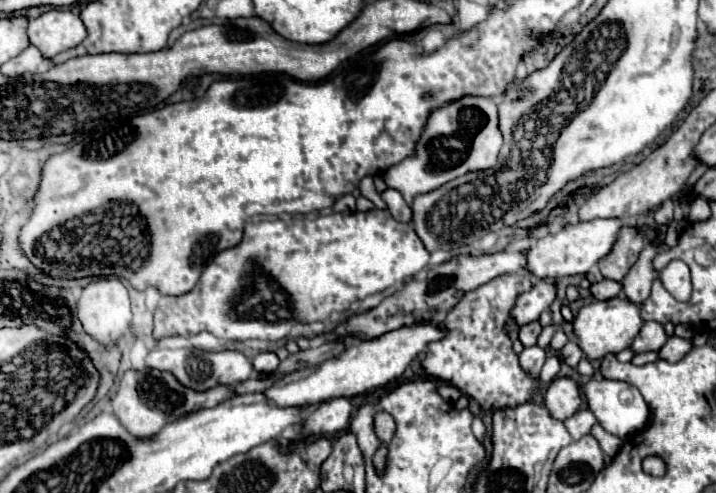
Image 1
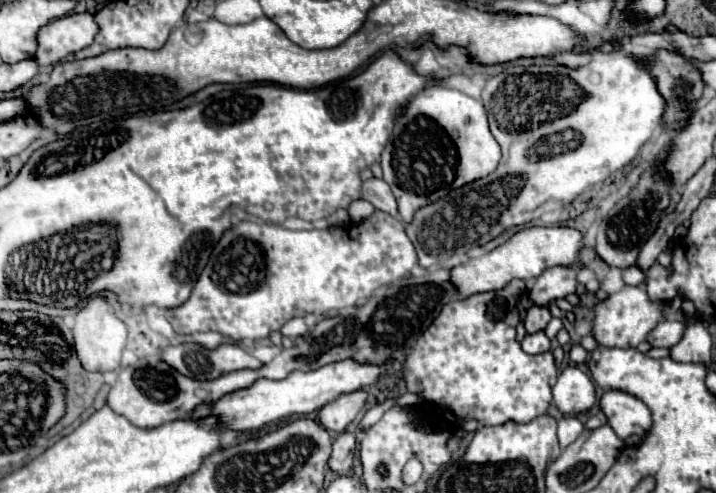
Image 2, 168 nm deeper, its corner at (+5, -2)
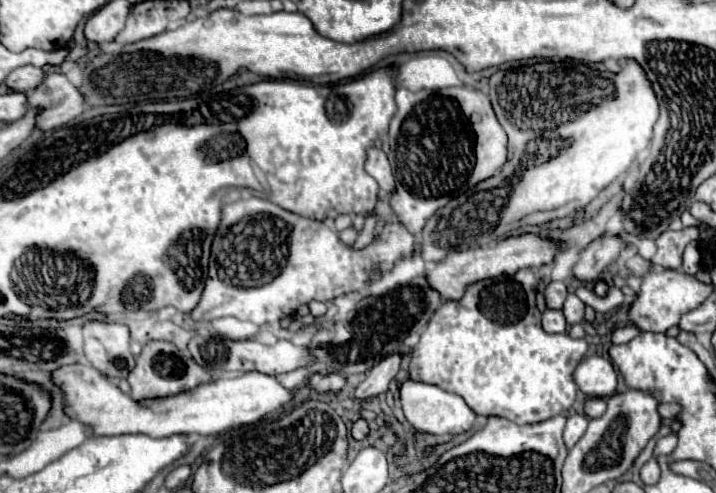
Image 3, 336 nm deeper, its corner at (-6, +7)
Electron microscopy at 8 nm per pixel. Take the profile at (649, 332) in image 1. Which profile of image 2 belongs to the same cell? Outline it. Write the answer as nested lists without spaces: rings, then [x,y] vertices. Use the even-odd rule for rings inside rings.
[[[672,319],[672,321],[660,321],[652,331],[650,331],[650,335],[648,335],[648,343],[652,345],[652,347],[672,347],[672,345],[676,345],[678,341],[680,341],[680,337],[682,337],[682,333],[684,333],[684,323],[682,321],[676,321],[676,319]]]

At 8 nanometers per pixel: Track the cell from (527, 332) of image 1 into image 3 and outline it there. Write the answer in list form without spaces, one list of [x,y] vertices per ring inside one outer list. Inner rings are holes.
[[[551,282],[545,288],[545,300],[547,300],[547,308],[563,308],[563,302],[567,298],[567,286],[563,282]]]

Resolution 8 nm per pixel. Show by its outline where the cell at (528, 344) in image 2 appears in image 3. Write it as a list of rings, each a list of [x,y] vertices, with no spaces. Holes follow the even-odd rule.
[[[545,310],[543,312],[543,330],[545,332],[565,332],[567,330],[567,322],[563,316],[563,310]]]

